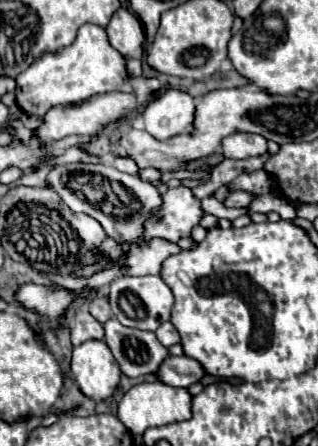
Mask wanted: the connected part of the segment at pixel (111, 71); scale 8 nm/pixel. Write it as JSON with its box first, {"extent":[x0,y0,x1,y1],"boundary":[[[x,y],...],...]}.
{"extent":[17,23,133,117],"boundary":[[[87,23],[79,29],[77,39],[69,47],[65,47],[65,51],[57,55],[43,55],[41,59],[37,59],[37,63],[33,63],[33,67],[17,75],[17,105],[27,115],[43,117],[51,107],[81,103],[97,93],[131,93],[133,87],[127,79],[129,77],[125,69],[125,59],[109,45],[105,29]]]}

